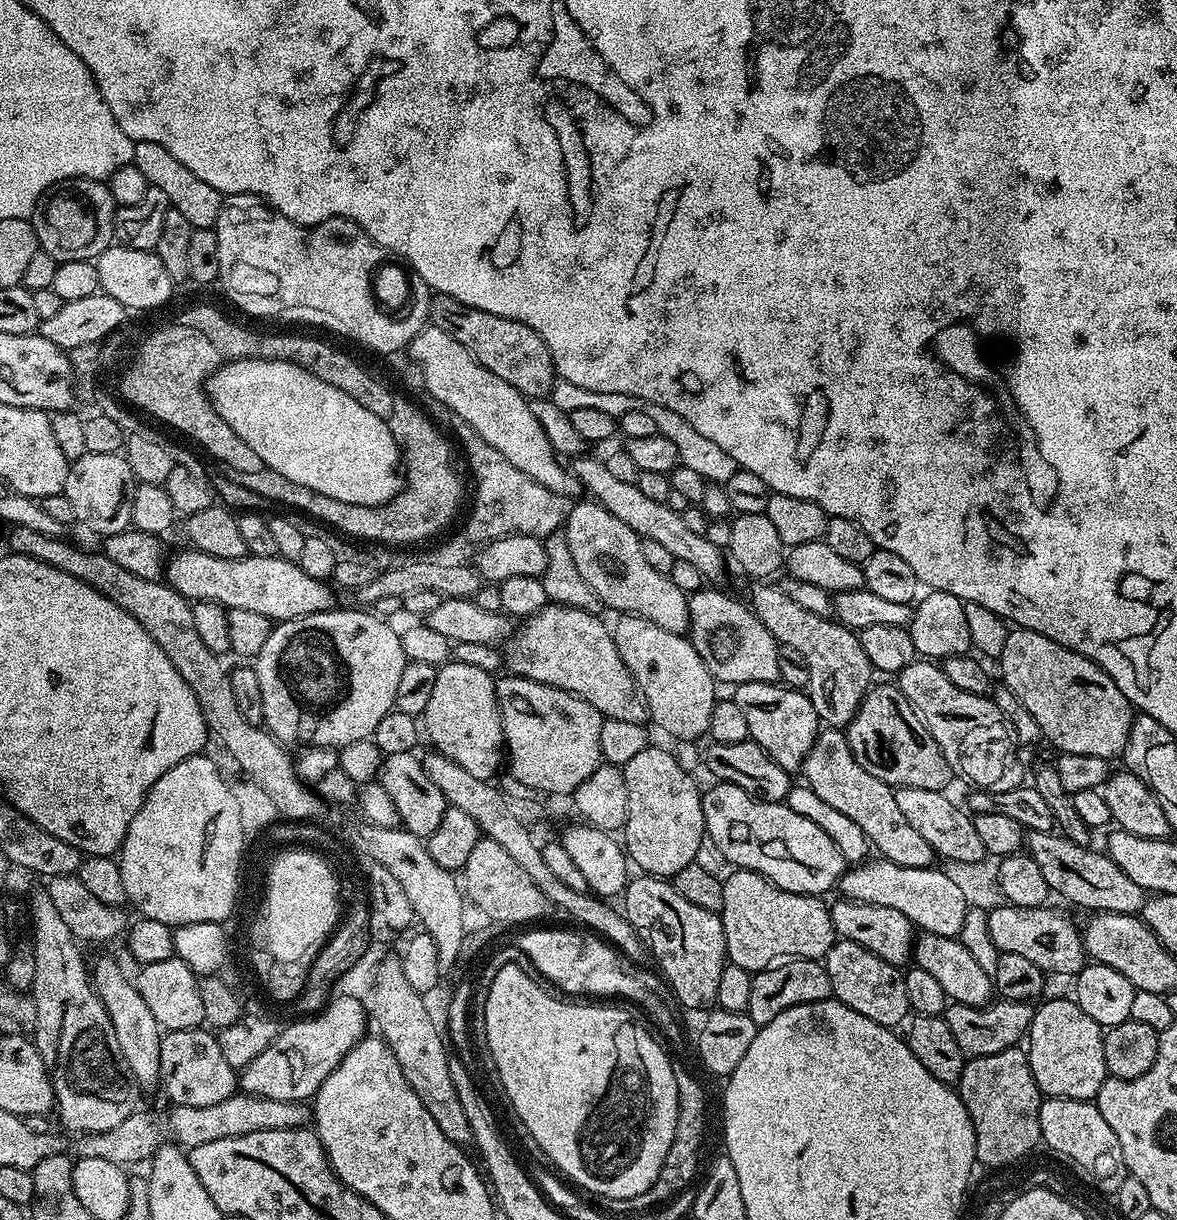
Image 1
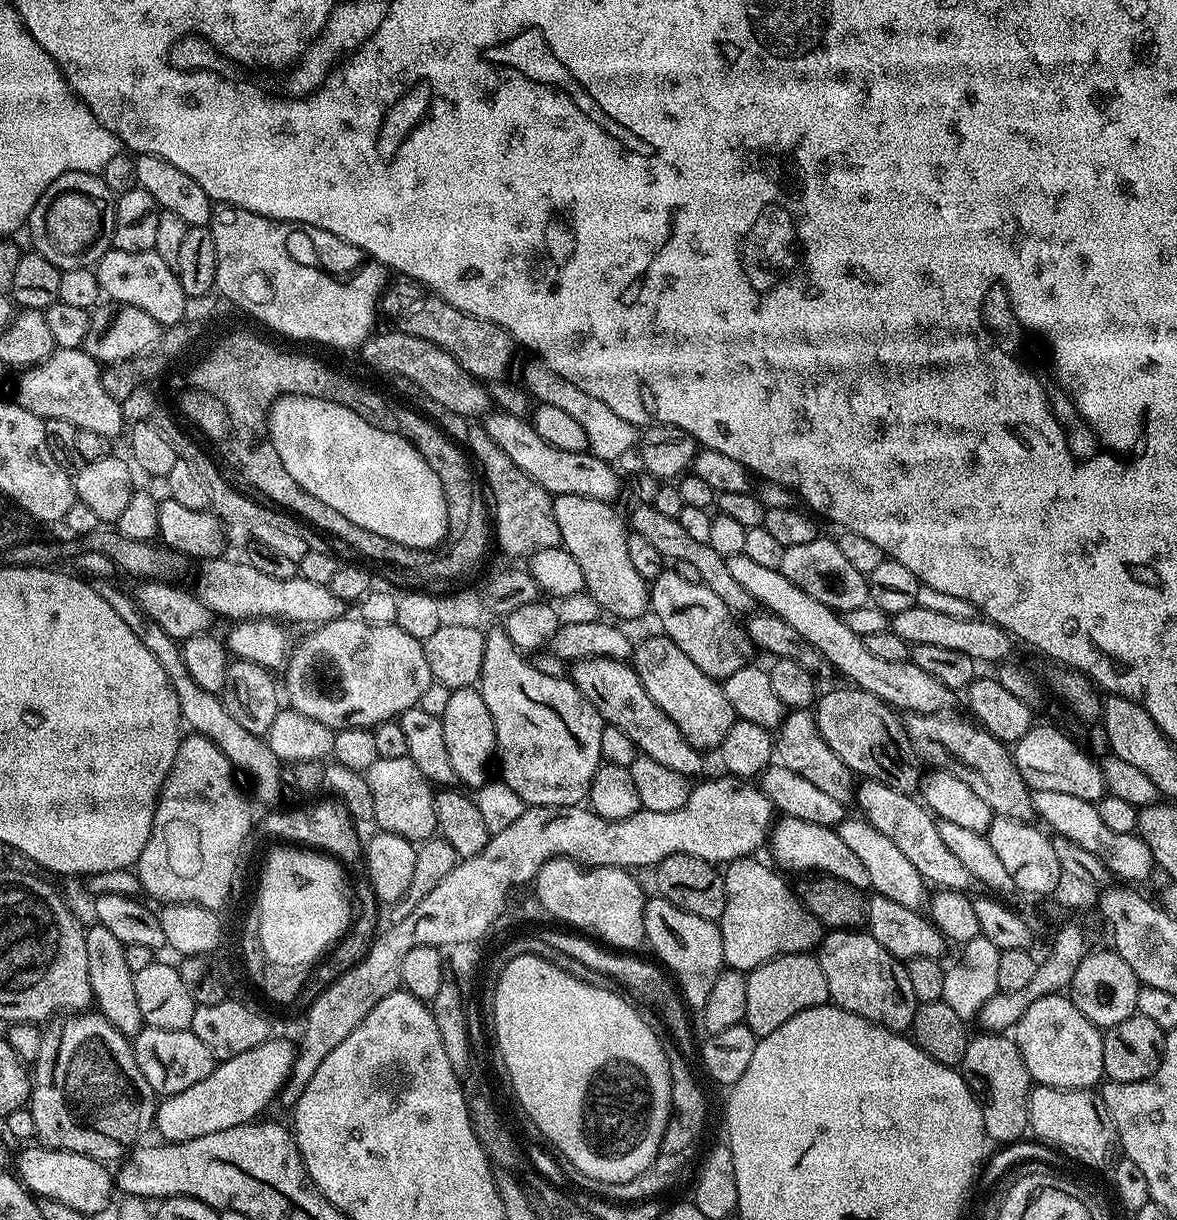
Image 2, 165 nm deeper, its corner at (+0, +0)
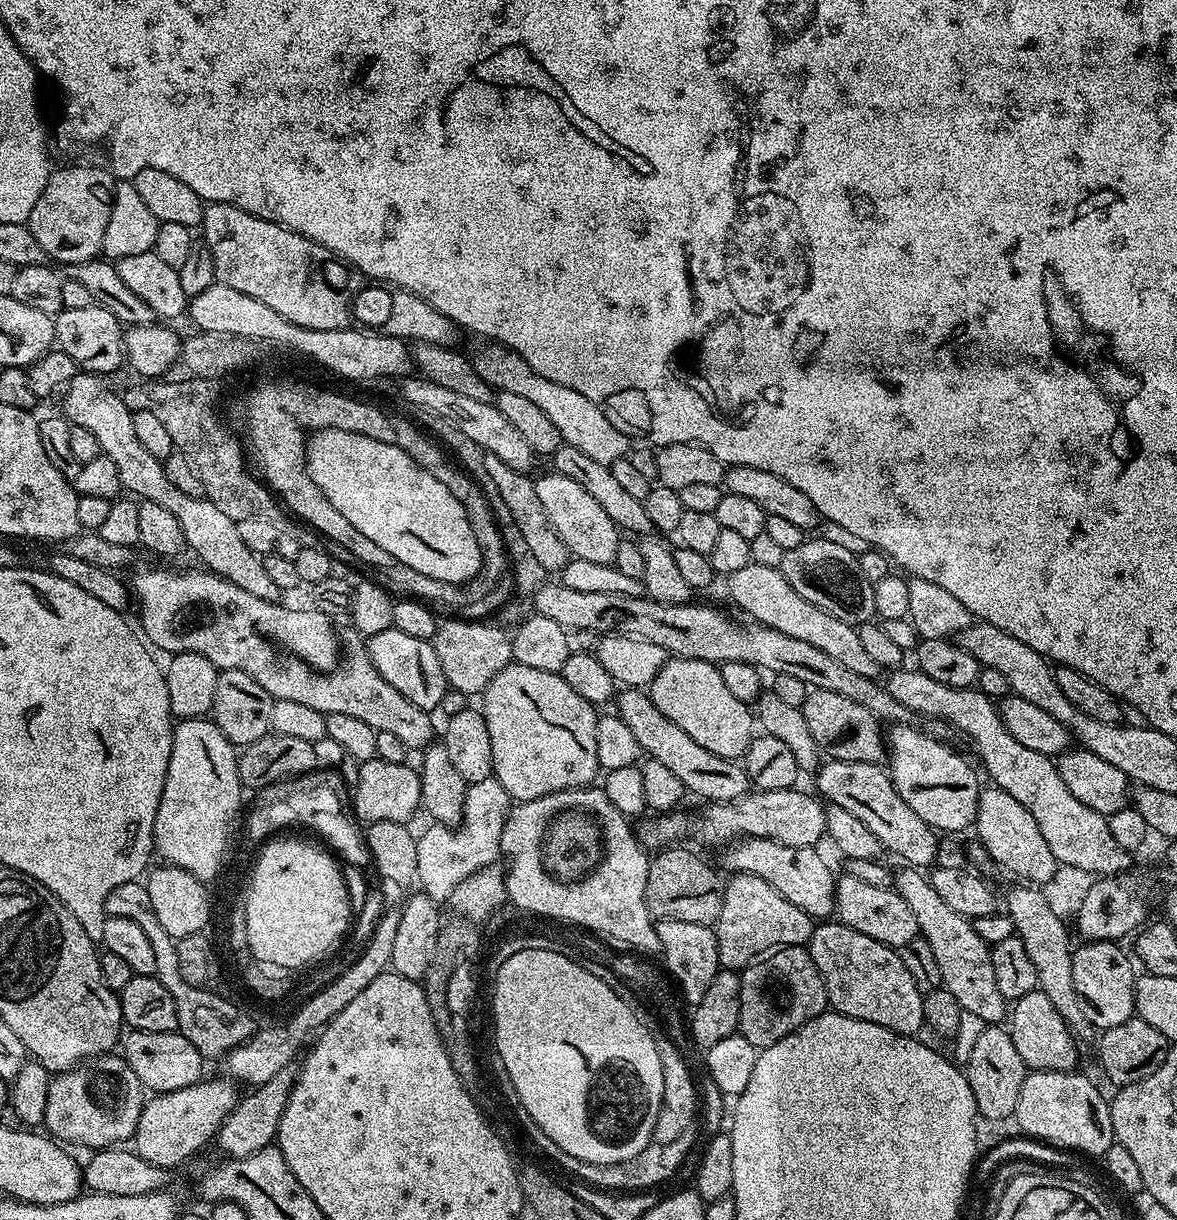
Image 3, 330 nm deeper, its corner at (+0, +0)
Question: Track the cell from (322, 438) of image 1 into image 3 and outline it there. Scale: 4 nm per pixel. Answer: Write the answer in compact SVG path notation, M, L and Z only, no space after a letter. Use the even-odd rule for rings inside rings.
M321 428L311 433L306 440L308 473L310 478L326 494L330 506L354 526L354 530L366 534L370 542L382 546L397 564L405 564L410 570L426 578L436 578L439 582L465 584L481 570L481 546L470 528L466 510L458 498L434 474L430 474L410 454L406 454L396 444L378 442L362 434L354 434L337 428Z

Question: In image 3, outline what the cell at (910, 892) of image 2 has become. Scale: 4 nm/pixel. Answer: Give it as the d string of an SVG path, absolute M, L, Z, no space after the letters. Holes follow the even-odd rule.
M911 866L901 869L894 876L895 890L905 900L906 906L910 906L914 918L918 918L920 935L927 938L934 950L938 970L942 973L942 987L954 994L963 1011L978 1014L978 1018L982 1018L985 1025L999 1025L1006 1016L1006 1001L994 978L991 947L978 934L978 930L974 930L972 921L958 914L958 910L953 910L934 891L934 886L921 869Z

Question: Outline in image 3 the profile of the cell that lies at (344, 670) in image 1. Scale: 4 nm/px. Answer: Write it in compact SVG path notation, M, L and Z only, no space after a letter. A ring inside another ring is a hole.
M393 627L382 630L382 634L367 637L366 643L378 674L386 678L386 682L390 682L398 694L410 698L410 702L419 708L439 709L449 687L432 643L422 638L410 638L410 634L402 634L402 630Z

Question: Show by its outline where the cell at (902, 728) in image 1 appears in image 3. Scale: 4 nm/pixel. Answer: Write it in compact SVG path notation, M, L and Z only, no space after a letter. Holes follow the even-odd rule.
M814 688L809 691L802 711L806 726L810 726L810 734L814 734L814 742L820 747L821 753L831 759L871 764L880 764L885 759L886 736L881 721L870 714L866 706L858 706L858 702L850 702L850 698L834 694L834 690Z

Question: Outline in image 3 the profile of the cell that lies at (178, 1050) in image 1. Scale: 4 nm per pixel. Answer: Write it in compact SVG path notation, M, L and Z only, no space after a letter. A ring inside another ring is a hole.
M178 1030L175 1032L129 1031L122 1040L122 1055L130 1070L138 1074L140 1085L152 1094L194 1086L205 1075L203 1072L206 1057L198 1050L194 1050L190 1038L186 1038Z

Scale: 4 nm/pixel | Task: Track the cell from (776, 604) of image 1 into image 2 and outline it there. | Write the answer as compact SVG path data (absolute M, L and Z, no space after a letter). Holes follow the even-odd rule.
M637 503L636 509L632 512L632 520L630 516L631 531L643 534L646 539L653 543L658 549L658 554L664 556L668 562L687 562L693 564L698 569L698 578L701 584L705 584L710 590L714 590L714 594L718 594L718 598L722 598L722 602L726 602L726 606L732 609L733 613L740 612L751 613L754 607L753 596L744 590L742 586L738 586L738 581L730 574L726 558L722 554L711 548L708 542L698 542L689 535L688 531L682 527L680 521L674 517L667 517L657 510L654 504Z

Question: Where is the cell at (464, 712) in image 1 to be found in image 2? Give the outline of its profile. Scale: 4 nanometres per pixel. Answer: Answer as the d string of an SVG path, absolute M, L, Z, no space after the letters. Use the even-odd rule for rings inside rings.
M479 687L453 688L446 714L440 717L440 721L442 738L446 738L446 751L450 753L450 764L454 766L457 781L461 785L469 784L464 785L469 789L479 790L489 782L488 771L491 768L493 771L498 756L494 718L490 718L490 710L486 710L486 702L482 702Z

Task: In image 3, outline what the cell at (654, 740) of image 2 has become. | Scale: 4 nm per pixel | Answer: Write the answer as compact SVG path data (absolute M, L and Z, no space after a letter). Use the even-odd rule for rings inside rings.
M624 688L615 697L615 704L615 711L622 718L622 722L630 726L630 731L634 733L641 753L645 757L663 762L682 781L682 786L691 795L693 792L694 795L701 796L701 801L713 804L730 802L748 795L750 785L743 763L718 758L718 754L710 754L710 750L698 746L694 738L690 738L682 729L674 726L674 722L670 722L670 718L666 718L666 714L662 714L662 710L654 706L647 691L638 688Z

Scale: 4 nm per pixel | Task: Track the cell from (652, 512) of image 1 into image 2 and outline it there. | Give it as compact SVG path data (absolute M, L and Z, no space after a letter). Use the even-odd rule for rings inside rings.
M496 410L483 421L482 427L490 434L490 438L494 438L494 442L498 442L498 447L509 456L510 462L522 470L522 474L534 478L534 482L552 493L553 497L578 494L582 498L612 502L620 492L621 477L609 461L598 458L593 452L574 454L570 450L558 450L558 446L550 446L543 438L538 438L528 420Z

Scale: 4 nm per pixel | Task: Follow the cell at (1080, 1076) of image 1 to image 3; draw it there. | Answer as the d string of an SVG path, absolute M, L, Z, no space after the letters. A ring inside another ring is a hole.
M1038 990L1030 994L1022 994L1022 998L1018 998L1011 1005L1010 1019L1006 1027L1014 1047L1018 1049L1018 1054L1022 1054L1022 1062L1028 1065L1029 1069L1037 1072L1070 1072L1077 1067L1077 1037L1062 1018L1062 1014L1054 1010L1046 994Z

